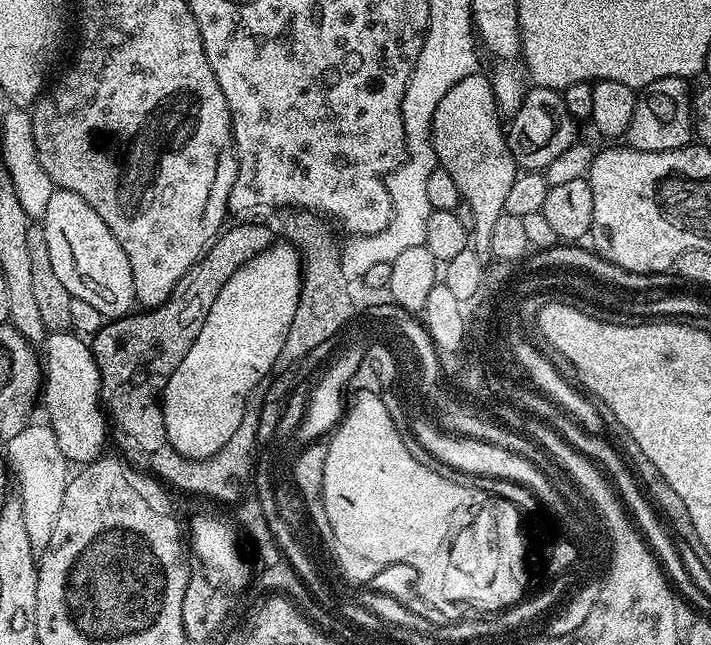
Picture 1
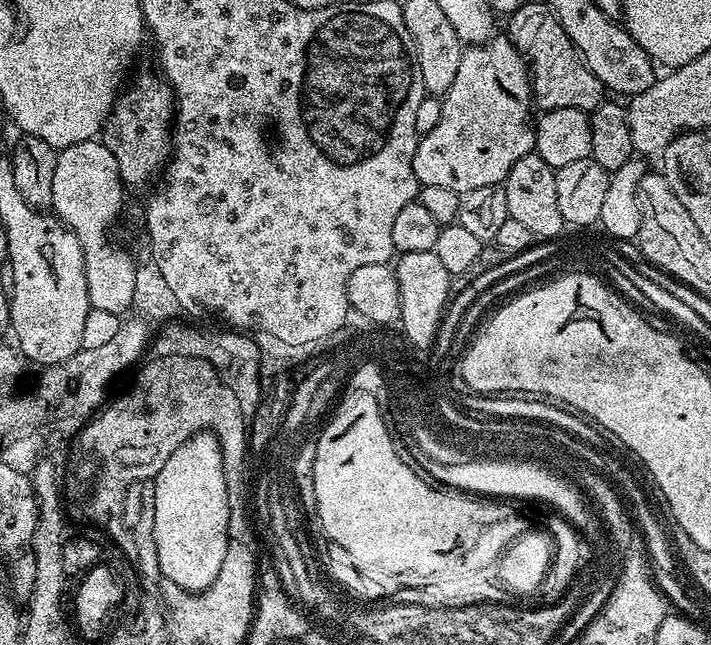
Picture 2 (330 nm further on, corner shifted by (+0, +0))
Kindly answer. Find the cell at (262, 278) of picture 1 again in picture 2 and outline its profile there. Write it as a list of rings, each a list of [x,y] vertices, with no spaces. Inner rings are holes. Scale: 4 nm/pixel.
[[[197,430],[181,439],[180,445],[159,465],[160,473],[154,486],[154,546],[158,552],[158,566],[163,579],[174,582],[185,593],[199,593],[211,586],[222,570],[228,546],[230,513],[228,510],[228,487],[222,466],[220,441],[215,435]]]

